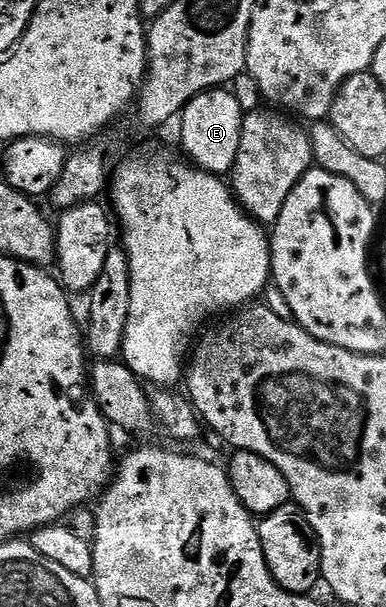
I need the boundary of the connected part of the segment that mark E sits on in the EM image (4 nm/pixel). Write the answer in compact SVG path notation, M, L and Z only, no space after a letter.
M232 89L205 90L194 96L179 115L181 146L185 149L184 157L209 174L228 175L239 156L245 115Z

